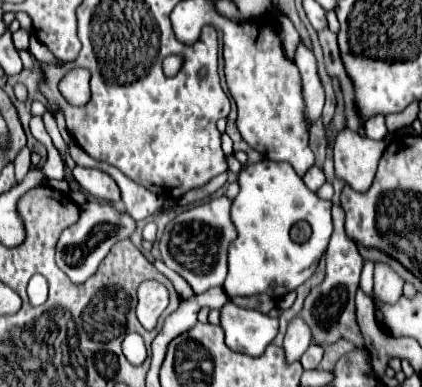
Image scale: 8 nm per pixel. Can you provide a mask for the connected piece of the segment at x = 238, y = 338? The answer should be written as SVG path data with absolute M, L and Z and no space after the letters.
M228 301L222 309L226 345L234 351L258 357L278 333L278 319L272 319L254 309L240 309Z

